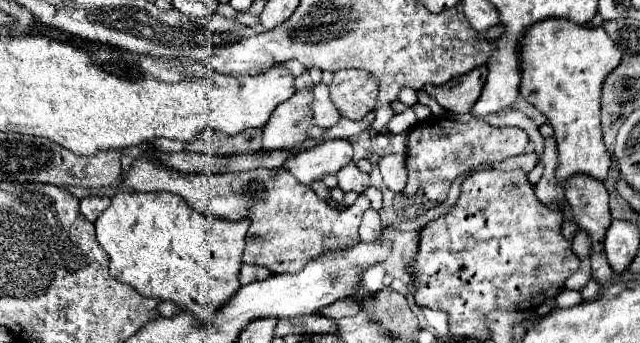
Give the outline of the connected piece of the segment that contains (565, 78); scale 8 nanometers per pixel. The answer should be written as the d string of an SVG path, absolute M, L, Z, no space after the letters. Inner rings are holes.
M565 18L541 20L525 28L523 34L519 40L521 98L543 112L555 132L559 156L555 182L565 186L575 174L605 182L611 162L599 126L601 82L621 62L621 52L617 52L617 46L601 26L587 28Z

